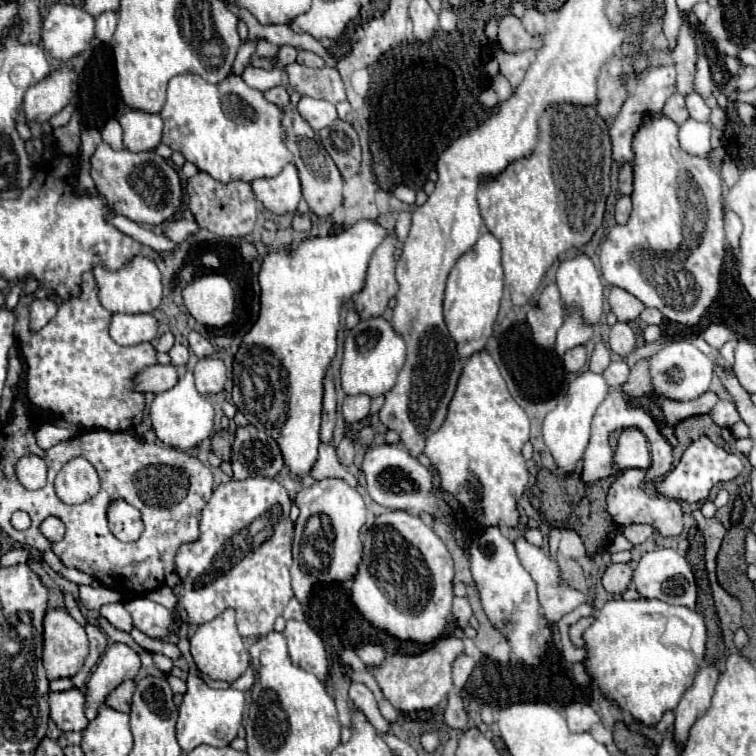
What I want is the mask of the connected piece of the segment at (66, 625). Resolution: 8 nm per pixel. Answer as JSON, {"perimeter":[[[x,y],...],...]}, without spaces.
{"perimeter":[[[48,610],[44,618],[44,668],[48,680],[74,676],[88,656],[84,628],[66,610]]]}

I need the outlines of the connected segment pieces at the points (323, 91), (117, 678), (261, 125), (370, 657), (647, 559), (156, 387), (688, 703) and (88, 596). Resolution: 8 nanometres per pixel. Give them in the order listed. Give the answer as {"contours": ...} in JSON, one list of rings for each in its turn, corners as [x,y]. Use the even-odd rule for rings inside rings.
{"contours":[[[[294,62],[286,66],[286,74],[288,74],[290,86],[302,96],[322,98],[332,104],[346,100],[344,84],[336,68],[330,68],[330,66],[308,68]]],[[[112,644],[102,654],[86,684],[86,718],[94,720],[106,696],[124,680],[132,680],[140,670],[138,654],[126,644]]],[[[196,74],[176,76],[168,84],[168,100],[160,116],[164,120],[162,142],[172,150],[182,152],[188,162],[194,162],[198,166],[198,170],[208,172],[220,182],[252,182],[256,178],[276,176],[284,164],[292,162],[292,152],[282,140],[282,108],[268,102],[262,92],[246,86],[240,76],[228,76],[220,84],[208,84]]],[[[364,644],[364,646],[356,648],[356,654],[370,668],[378,668],[378,664],[382,664],[382,660],[386,658],[386,652],[376,644]]],[[[664,548],[664,550],[646,552],[640,558],[638,568],[634,570],[634,584],[636,584],[636,590],[640,592],[640,596],[644,596],[644,598],[658,598],[668,604],[682,604],[688,608],[696,606],[696,582],[694,582],[692,568],[690,568],[686,556],[682,556],[676,550]]],[[[156,364],[156,366],[150,366],[146,368],[138,380],[136,380],[136,388],[140,392],[164,392],[164,390],[170,390],[174,384],[178,382],[178,372],[172,364]]],[[[704,664],[704,668],[698,670],[692,688],[686,690],[680,704],[676,706],[674,742],[680,748],[686,744],[688,732],[694,726],[694,720],[698,720],[698,716],[704,716],[706,710],[710,708],[710,698],[714,694],[716,682],[718,682],[718,670],[712,664]]],[[[80,586],[80,602],[90,608],[90,610],[98,610],[102,604],[106,602],[120,602],[120,592],[114,592],[112,588],[106,586]]]]}

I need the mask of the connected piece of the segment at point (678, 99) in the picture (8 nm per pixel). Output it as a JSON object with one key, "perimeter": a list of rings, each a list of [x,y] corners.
{"perimeter":[[[674,92],[674,96],[670,96],[662,108],[662,116],[668,116],[670,120],[674,120],[678,126],[682,122],[686,122],[688,118],[688,110],[686,110],[686,104],[684,104],[684,96]]]}

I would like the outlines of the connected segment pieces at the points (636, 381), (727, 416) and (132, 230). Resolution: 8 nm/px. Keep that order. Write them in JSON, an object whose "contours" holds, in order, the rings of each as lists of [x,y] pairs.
{"contours":[[[[642,358],[634,364],[630,380],[622,386],[624,392],[628,392],[632,398],[644,396],[652,390],[652,382],[650,382],[650,358]]],[[[720,400],[720,402],[712,408],[710,416],[712,416],[712,420],[714,420],[718,426],[728,426],[728,428],[732,428],[736,422],[742,420],[742,418],[738,416],[738,410],[734,408],[734,402],[730,402],[730,400]]],[[[110,214],[110,222],[112,222],[116,228],[120,228],[122,232],[126,232],[128,236],[132,236],[134,240],[138,240],[138,242],[142,242],[144,246],[150,246],[150,248],[154,248],[154,250],[158,250],[158,252],[172,252],[172,250],[178,248],[178,244],[172,242],[170,238],[166,238],[166,236],[154,232],[154,230],[148,230],[148,228],[140,226],[140,224],[136,224],[136,222],[128,220],[126,216]]]]}

